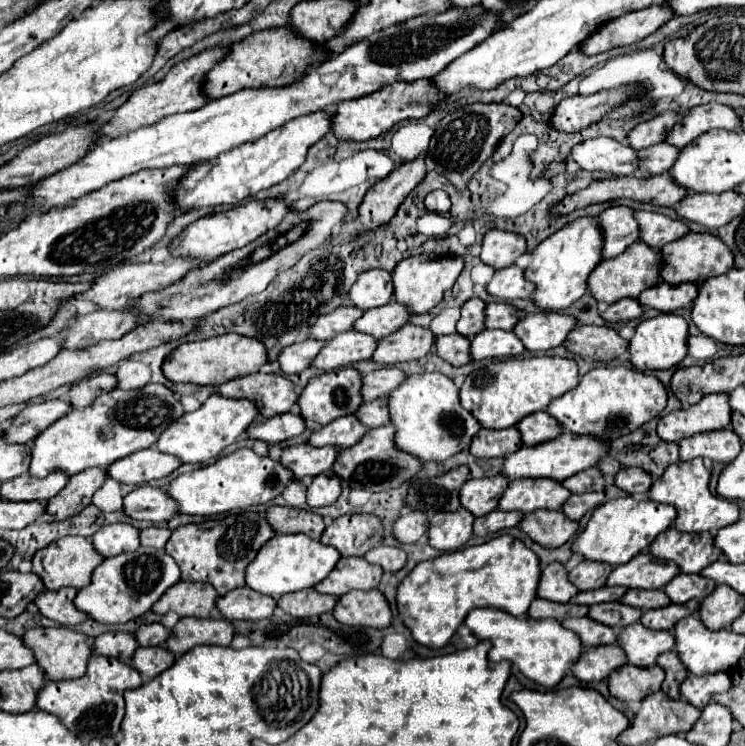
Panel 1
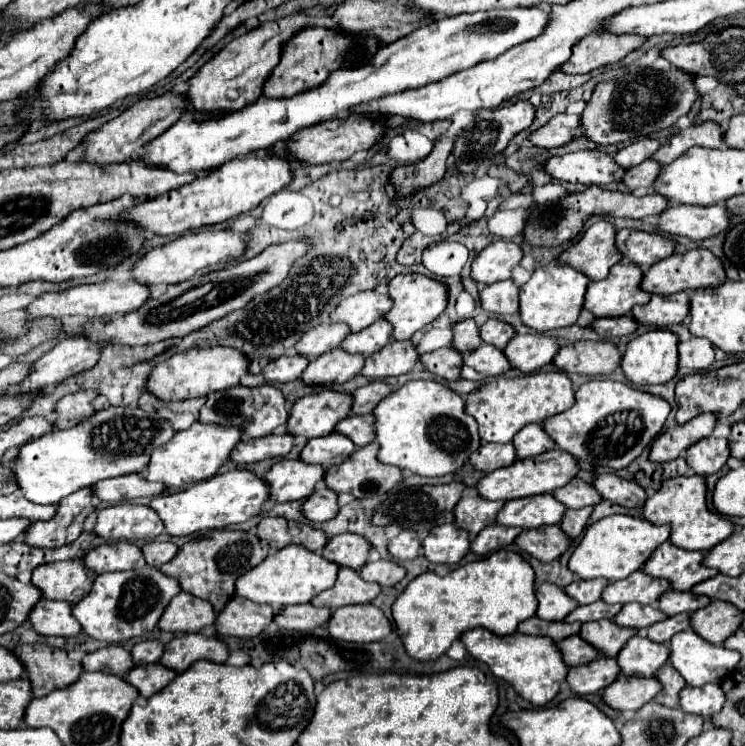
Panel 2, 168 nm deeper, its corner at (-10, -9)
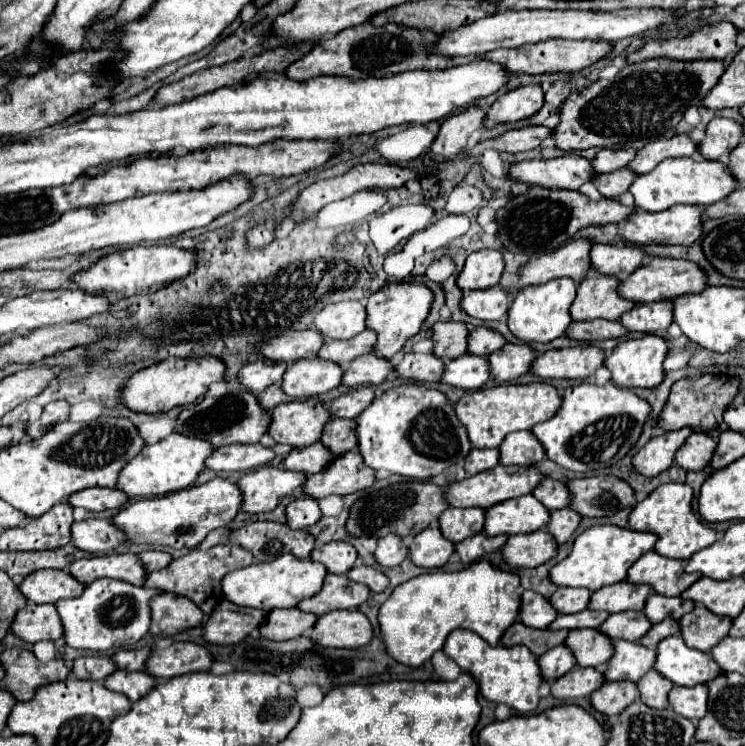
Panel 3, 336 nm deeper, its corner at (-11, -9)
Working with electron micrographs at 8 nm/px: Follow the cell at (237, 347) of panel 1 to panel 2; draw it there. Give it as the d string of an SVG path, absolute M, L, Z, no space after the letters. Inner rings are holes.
M189 349L187 353L177 353L175 357L161 361L153 367L147 389L157 399L163 401L183 401L191 397L207 397L213 391L231 389L239 385L239 379L247 373L247 361L237 349Z

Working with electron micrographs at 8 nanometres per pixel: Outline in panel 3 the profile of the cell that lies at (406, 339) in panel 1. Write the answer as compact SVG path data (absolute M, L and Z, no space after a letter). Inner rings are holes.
M366 353L356 357L348 365L344 365L342 385L348 385L348 387L380 385L392 373L394 373L394 365L388 359L376 357L376 353Z

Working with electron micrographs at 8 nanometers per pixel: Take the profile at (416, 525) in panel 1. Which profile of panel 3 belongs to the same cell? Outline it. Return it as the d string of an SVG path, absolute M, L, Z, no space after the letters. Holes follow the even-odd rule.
M388 535L378 539L378 549L374 555L378 563L384 567L398 567L408 557L408 547L404 545L402 537Z

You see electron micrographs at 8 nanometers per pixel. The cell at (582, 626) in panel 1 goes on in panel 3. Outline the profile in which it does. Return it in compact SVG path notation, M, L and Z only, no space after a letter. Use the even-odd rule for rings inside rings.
M560 645L560 647L550 649L548 653L544 653L538 663L540 663L544 679L554 681L554 679L562 677L564 673L568 673L570 669L576 667L576 657L566 645Z

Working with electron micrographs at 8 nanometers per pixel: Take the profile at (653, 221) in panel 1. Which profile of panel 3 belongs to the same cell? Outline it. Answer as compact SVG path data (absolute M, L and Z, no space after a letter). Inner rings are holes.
M596 243L590 255L592 255L592 269L600 271L602 275L616 275L620 279L630 277L630 273L634 273L648 259L648 253L642 247L630 243L624 245Z

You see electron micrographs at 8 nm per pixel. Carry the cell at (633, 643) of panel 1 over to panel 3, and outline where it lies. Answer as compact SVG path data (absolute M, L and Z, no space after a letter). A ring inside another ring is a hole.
M614 641L614 647L616 651L608 661L608 669L604 671L608 681L640 681L640 677L644 677L644 673L648 673L656 661L656 651L640 643Z

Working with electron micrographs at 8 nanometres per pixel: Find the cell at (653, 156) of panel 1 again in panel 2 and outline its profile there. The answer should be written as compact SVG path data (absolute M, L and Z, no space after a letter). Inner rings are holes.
M647 159L639 165L635 165L633 169L627 169L623 175L623 183L629 191L633 191L635 187L651 187L651 181L655 181L655 177L659 175L661 165L653 159Z

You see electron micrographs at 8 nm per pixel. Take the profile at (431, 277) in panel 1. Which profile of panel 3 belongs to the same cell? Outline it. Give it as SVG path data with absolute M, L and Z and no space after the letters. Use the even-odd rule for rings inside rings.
M418 281L388 283L384 289L370 295L366 303L366 313L368 313L366 325L378 333L378 343L374 351L384 359L392 359L392 355L398 353L404 347L404 343L420 331L420 325L428 317L432 303L434 303L434 293L424 283Z

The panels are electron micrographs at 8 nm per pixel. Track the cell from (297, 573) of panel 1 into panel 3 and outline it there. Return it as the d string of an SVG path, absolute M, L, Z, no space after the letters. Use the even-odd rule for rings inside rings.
M280 555L274 561L268 563L252 563L244 569L232 571L224 575L222 579L222 591L228 601L240 605L240 607L256 607L262 611L272 611L278 608L296 607L302 599L314 597L320 593L326 577L324 565L312 561L312 559L298 559L288 555Z

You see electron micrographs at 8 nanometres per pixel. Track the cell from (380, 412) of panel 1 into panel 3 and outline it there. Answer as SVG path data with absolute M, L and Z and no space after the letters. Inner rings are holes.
M330 419L322 431L320 441L334 453L334 457L358 449L358 445L356 445L356 421Z

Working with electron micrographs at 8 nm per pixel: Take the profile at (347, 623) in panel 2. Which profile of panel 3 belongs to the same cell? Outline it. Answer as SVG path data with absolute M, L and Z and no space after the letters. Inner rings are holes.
M340 609L322 615L316 621L310 637L318 647L360 649L372 641L374 629L370 619L362 611Z

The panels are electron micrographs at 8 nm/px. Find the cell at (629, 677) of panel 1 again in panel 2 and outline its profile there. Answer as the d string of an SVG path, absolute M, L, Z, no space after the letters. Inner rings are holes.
M619 675L607 689L603 689L601 699L605 705L617 711L637 711L643 703L651 701L659 693L659 681L655 677L627 677Z

